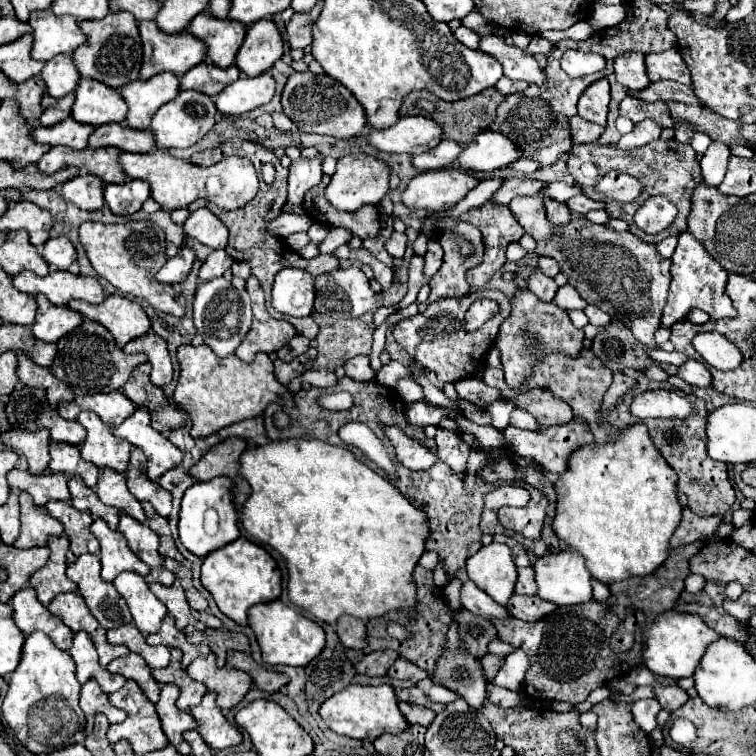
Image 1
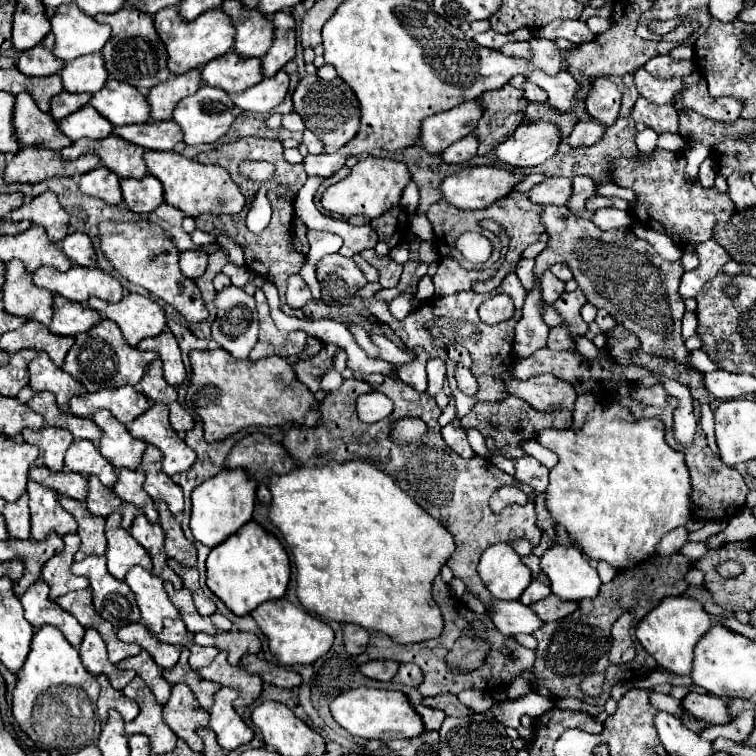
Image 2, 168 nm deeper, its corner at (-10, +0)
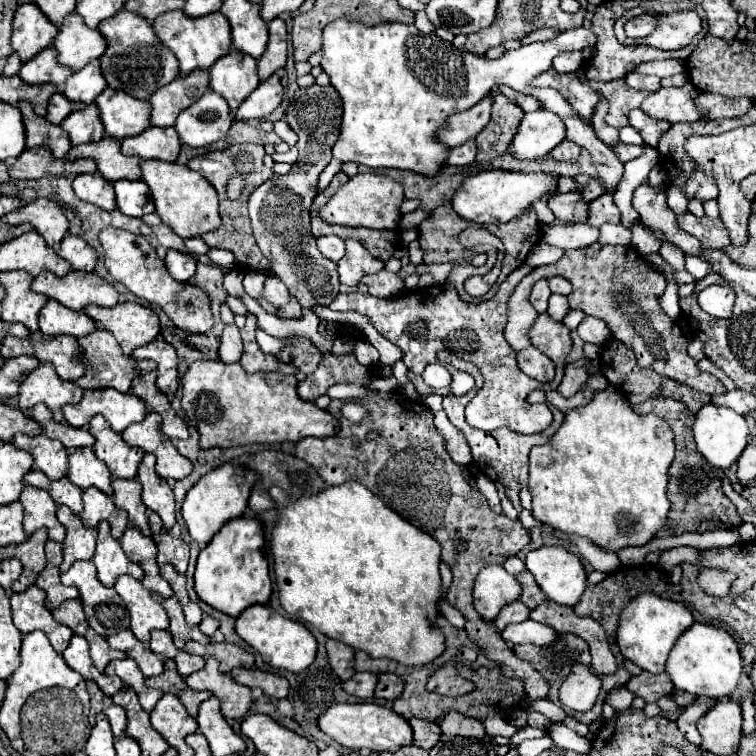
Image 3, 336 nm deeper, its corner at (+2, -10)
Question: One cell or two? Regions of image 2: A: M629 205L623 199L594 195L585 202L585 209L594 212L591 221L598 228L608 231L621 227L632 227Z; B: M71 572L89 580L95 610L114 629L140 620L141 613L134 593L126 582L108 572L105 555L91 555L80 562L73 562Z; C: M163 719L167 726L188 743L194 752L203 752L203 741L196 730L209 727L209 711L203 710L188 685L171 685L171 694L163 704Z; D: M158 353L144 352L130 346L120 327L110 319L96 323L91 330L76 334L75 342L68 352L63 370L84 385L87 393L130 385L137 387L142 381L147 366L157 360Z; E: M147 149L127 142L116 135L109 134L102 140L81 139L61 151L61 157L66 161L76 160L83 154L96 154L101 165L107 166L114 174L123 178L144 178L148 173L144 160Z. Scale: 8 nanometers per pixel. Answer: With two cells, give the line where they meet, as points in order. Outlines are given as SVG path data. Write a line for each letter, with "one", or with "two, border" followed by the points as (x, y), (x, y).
A: two, border (628, 211), (614, 207), (605, 207), (594, 212)
B: one
C: one
D: one
E: one

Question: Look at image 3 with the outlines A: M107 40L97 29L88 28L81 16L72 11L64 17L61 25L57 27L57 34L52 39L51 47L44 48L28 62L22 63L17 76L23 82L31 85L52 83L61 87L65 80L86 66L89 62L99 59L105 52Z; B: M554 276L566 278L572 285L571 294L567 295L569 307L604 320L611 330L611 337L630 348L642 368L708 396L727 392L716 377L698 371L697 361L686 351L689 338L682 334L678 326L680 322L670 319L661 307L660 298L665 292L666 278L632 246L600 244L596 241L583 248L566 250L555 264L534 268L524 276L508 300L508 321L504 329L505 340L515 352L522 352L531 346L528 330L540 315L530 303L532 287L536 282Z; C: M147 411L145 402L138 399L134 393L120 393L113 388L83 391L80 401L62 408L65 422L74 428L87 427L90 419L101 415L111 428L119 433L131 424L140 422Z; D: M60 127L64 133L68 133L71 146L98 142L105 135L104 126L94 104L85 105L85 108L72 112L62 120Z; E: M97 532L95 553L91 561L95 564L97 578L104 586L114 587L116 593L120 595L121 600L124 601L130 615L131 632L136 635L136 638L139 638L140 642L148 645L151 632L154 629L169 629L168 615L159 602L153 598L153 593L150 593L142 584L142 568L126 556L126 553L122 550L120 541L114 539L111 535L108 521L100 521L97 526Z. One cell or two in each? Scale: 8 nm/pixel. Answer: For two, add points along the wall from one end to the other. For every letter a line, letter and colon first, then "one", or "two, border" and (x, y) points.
A: two, border (51, 46), (56, 53), (56, 60), (73, 71)
B: one
C: one
D: one
E: two, border (141, 581), (131, 575), (122, 574), (115, 580), (114, 586)

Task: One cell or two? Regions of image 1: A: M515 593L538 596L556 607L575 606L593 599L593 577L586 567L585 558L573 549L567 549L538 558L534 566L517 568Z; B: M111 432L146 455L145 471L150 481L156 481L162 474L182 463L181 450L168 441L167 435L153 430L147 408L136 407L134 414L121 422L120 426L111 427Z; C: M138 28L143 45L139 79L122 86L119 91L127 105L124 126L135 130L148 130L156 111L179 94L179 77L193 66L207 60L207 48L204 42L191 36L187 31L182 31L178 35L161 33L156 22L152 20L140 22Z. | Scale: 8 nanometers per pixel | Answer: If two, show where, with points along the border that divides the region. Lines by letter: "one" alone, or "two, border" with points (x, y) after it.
A: two, border (533, 566), (536, 585), (535, 594)
B: one
C: two, border (178, 77), (170, 72), (161, 72), (148, 79), (139, 79)

